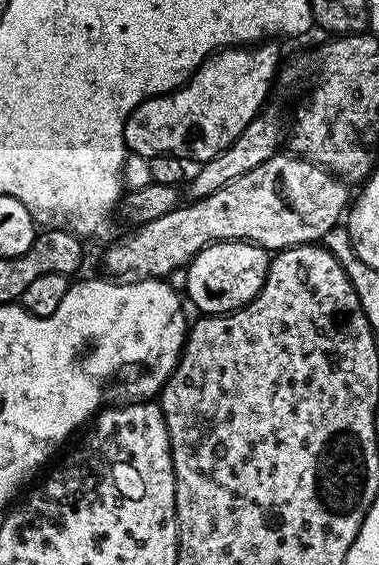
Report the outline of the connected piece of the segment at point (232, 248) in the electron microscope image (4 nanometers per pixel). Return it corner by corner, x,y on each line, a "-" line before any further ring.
214,241
208,247
199,251
186,266
188,273
185,296
202,315
221,315
232,313
235,309
242,309
264,287
264,279
268,275
271,254
260,245
253,245
250,241

